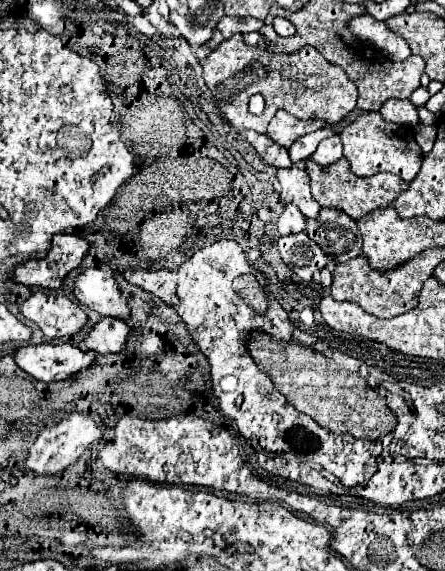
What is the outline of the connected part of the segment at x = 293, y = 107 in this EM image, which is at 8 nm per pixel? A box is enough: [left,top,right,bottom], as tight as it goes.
[201,34,357,134]

